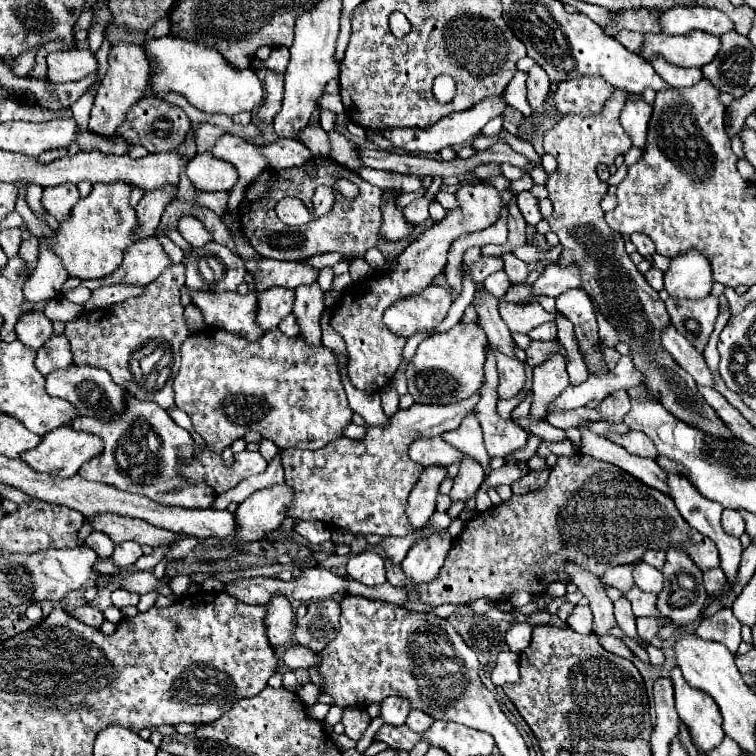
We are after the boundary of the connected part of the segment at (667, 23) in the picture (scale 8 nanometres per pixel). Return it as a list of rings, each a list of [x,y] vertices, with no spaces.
[[[671,7],[661,15],[659,23],[667,35],[683,35],[693,29],[723,35],[735,29],[725,13],[711,7]]]

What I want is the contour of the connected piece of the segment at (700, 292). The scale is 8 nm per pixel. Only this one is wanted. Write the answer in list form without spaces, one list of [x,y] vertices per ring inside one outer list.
[[[697,249],[673,257],[663,281],[665,291],[677,299],[703,299],[711,293],[715,283],[711,263]]]

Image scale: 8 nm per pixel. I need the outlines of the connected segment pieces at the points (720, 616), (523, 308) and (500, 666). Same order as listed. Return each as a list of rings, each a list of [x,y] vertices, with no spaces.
[[[721,609],[713,617],[703,619],[695,629],[695,635],[705,641],[723,643],[735,655],[741,643],[741,623],[731,609]]]
[[[499,301],[499,313],[507,327],[517,333],[529,333],[533,327],[539,327],[545,321],[555,321],[557,313],[545,311],[541,305],[517,305],[517,303],[507,303]]]
[[[501,651],[499,653],[497,665],[491,673],[491,681],[497,687],[501,687],[505,683],[519,681],[519,657],[517,657],[517,653],[511,653],[511,651]]]

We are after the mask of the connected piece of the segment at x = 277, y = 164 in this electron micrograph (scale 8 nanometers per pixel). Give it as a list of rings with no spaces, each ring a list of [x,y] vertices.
[[[279,139],[275,143],[263,145],[261,153],[269,159],[269,165],[275,169],[291,169],[307,163],[313,155],[311,151],[295,139]]]

